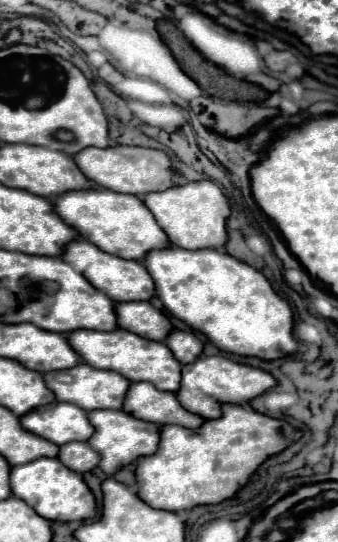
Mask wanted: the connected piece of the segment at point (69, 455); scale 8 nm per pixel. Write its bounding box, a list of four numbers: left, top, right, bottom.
[57,441,99,473]

